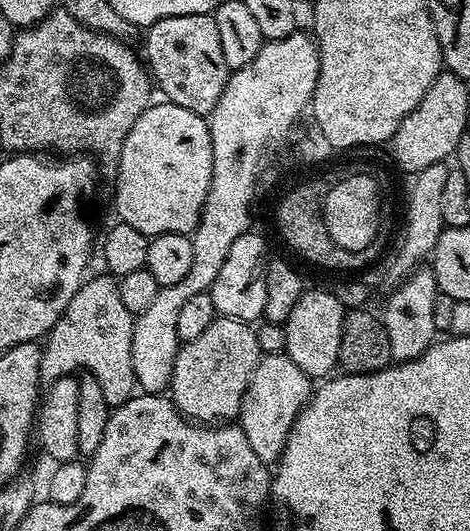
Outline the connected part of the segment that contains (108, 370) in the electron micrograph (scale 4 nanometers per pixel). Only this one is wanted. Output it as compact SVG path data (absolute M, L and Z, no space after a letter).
M110 274L102 275L84 279L77 294L73 294L69 306L63 311L62 318L47 333L45 348L48 353L63 352L64 373L75 374L80 370L91 372L93 378L101 382L101 390L105 390L105 402L118 406L137 392L133 374L135 317L121 303L118 279Z

